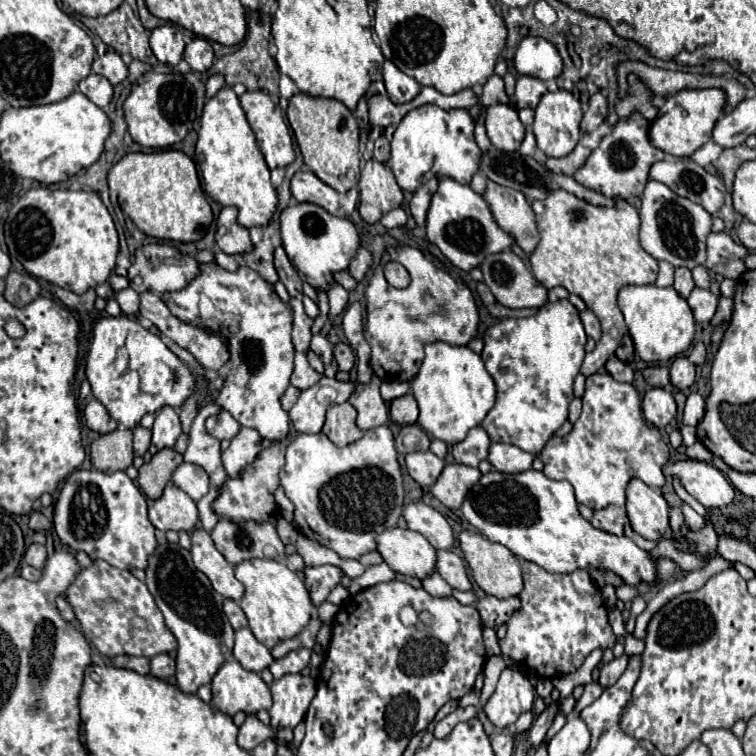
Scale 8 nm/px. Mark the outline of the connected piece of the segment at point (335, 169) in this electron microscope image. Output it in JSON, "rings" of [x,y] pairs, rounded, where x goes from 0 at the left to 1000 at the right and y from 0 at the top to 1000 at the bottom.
{"rings":[[[394,123],[384,131],[378,152],[402,205],[402,216],[447,255],[466,250],[476,234],[476,171],[468,149],[444,131]]]}

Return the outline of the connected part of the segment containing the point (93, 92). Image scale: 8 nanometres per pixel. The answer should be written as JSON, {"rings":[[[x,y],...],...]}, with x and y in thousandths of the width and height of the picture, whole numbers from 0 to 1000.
{"rings":[[[119,97],[114,104],[106,107],[103,118],[122,134],[127,136],[130,142],[140,142],[146,134],[148,134],[148,126],[151,126],[151,115],[148,110],[135,102],[135,99],[127,99],[127,97]]]}

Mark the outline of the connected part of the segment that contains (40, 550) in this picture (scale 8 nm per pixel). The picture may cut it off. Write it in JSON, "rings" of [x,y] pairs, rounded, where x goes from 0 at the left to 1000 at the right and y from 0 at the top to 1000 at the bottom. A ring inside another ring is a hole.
{"rings":[[[42,718],[34,731],[32,731],[32,739],[37,747],[48,750],[48,753],[56,753],[58,745],[61,745],[61,724],[53,721],[53,718]]]}

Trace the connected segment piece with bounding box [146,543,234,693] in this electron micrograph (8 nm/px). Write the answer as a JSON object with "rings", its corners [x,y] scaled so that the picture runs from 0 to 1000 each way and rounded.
{"rings":[[[228,718],[209,721],[196,737],[193,776],[206,792],[206,800],[217,813],[217,824],[235,851],[235,911],[243,917],[259,917],[262,909],[278,903],[288,882],[307,869],[310,832],[294,808],[296,790],[286,784],[275,763],[257,750],[251,729]]]}

